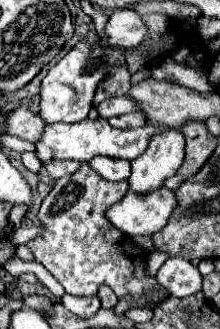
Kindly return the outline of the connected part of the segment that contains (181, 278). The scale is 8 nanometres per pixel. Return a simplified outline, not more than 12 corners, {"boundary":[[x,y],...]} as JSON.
{"boundary":[[181,257],[167,259],[157,281],[175,297],[201,289],[201,273]]}

